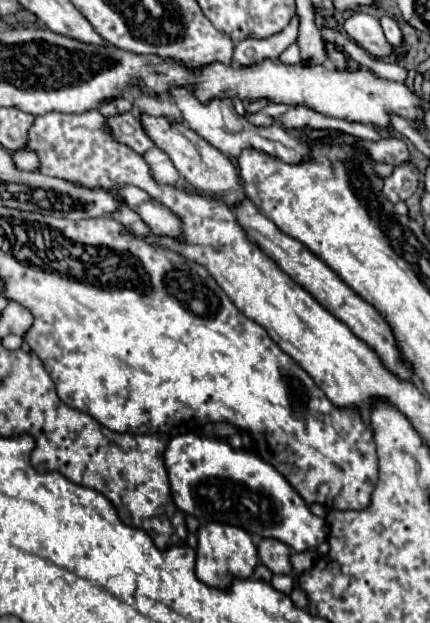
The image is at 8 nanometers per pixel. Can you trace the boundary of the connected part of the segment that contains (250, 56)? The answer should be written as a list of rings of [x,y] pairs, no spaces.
[[[293,16],[287,28],[283,28],[279,34],[269,38],[245,38],[235,44],[233,62],[237,66],[249,66],[255,62],[261,62],[265,58],[279,58],[279,54],[295,42],[295,36],[299,34],[299,16]]]

